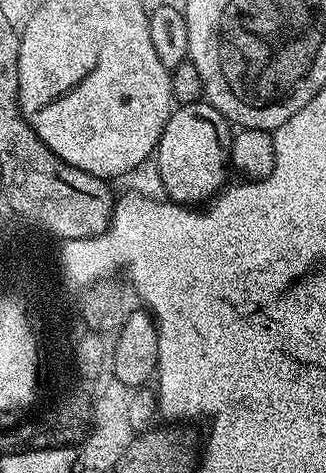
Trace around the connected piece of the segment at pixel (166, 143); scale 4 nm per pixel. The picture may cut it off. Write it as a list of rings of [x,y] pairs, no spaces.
[[[207,101],[173,109],[154,155],[154,163],[160,169],[160,182],[168,193],[165,195],[173,202],[190,207],[215,198],[229,181],[229,141],[228,119],[208,105]]]

